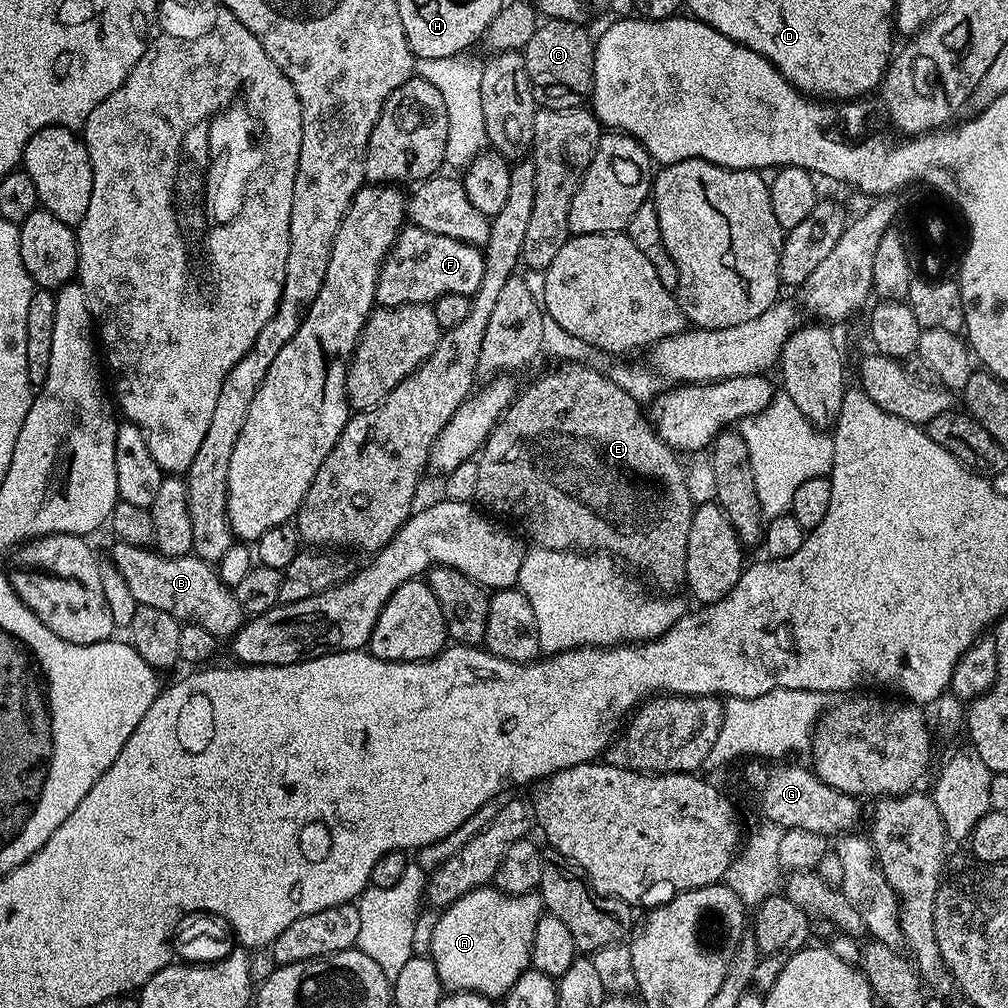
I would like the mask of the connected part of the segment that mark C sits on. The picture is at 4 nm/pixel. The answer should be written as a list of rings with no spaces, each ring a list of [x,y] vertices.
[[[545,19],[522,49],[532,93],[540,108],[579,108],[591,97],[596,46],[586,29],[570,22]]]

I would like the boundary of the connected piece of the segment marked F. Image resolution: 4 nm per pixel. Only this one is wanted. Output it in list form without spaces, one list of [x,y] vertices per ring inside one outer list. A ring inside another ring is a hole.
[[[405,226],[400,229],[394,246],[380,267],[376,304],[382,308],[397,308],[407,304],[432,306],[446,294],[473,297],[478,286],[482,286],[483,273],[484,253],[477,245],[446,238],[446,234]]]

